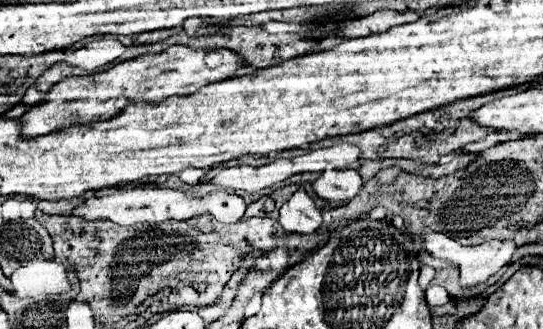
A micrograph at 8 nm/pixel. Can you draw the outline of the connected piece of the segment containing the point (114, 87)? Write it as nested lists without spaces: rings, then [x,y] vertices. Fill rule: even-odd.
[[[171,45],[167,51],[157,55],[139,55],[135,59],[121,61],[105,71],[83,75],[83,77],[65,77],[45,99],[31,107],[23,115],[23,135],[37,137],[51,133],[55,129],[63,129],[75,123],[91,123],[115,117],[127,103],[147,101],[157,103],[171,95],[193,95],[201,91],[209,83],[223,81],[233,77],[235,71],[243,69],[245,61],[239,53],[231,49],[193,49],[185,45]]]

